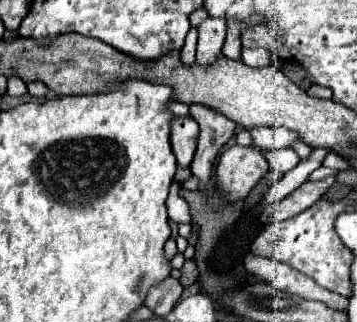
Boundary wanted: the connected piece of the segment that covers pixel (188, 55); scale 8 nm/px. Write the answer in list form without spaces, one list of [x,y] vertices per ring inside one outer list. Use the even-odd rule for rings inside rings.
[[[192,27],[190,33],[188,33],[188,37],[186,37],[186,43],[184,43],[182,51],[180,51],[180,59],[182,59],[182,63],[184,63],[186,67],[190,67],[190,65],[194,63],[194,55],[196,55],[196,37],[198,37],[198,33],[196,33],[194,27]]]

